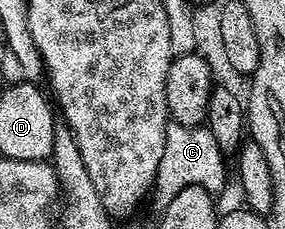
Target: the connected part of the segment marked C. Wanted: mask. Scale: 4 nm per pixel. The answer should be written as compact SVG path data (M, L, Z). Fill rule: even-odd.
M168 122L165 129L165 153L161 153L161 165L157 165L157 177L153 188L156 212L162 211L181 193L181 189L200 187L213 197L227 183L227 167L223 150L217 145L213 133L205 125L190 127L180 123Z

